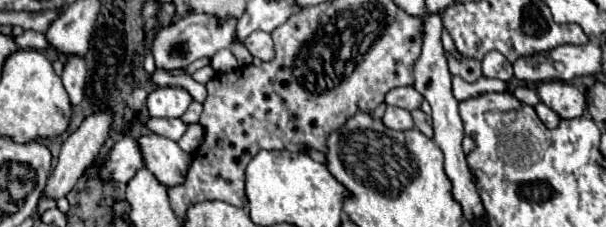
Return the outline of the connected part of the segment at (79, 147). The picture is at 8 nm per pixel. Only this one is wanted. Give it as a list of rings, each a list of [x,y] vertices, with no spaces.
[[[102,111],[102,113],[90,115],[90,117],[86,117],[86,121],[82,121],[82,125],[78,127],[78,131],[74,135],[70,135],[66,139],[66,143],[62,145],[62,151],[60,151],[60,157],[58,157],[58,165],[56,165],[54,173],[48,177],[48,183],[44,187],[42,197],[58,201],[58,199],[62,199],[62,197],[66,197],[70,193],[70,189],[78,183],[78,179],[86,171],[86,167],[92,163],[92,159],[100,151],[102,143],[108,139],[110,123],[112,123],[112,113],[110,111]]]

